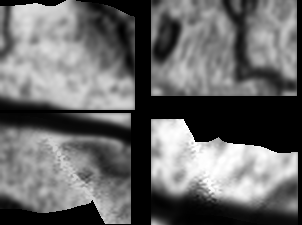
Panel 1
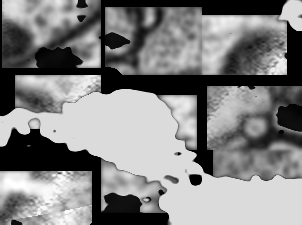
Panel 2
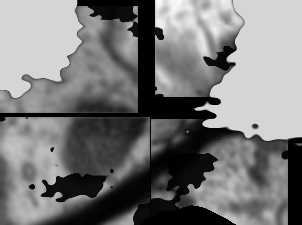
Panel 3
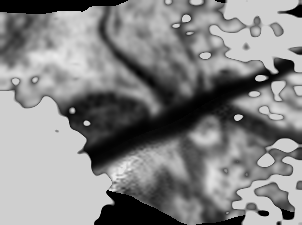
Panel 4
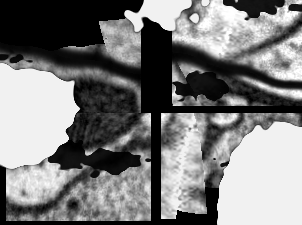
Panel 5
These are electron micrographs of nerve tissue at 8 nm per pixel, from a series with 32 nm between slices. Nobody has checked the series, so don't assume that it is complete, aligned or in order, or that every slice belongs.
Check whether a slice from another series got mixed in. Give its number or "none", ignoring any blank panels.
none

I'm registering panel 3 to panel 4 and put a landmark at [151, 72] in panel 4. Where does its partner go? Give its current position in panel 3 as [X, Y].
[169, 57]

